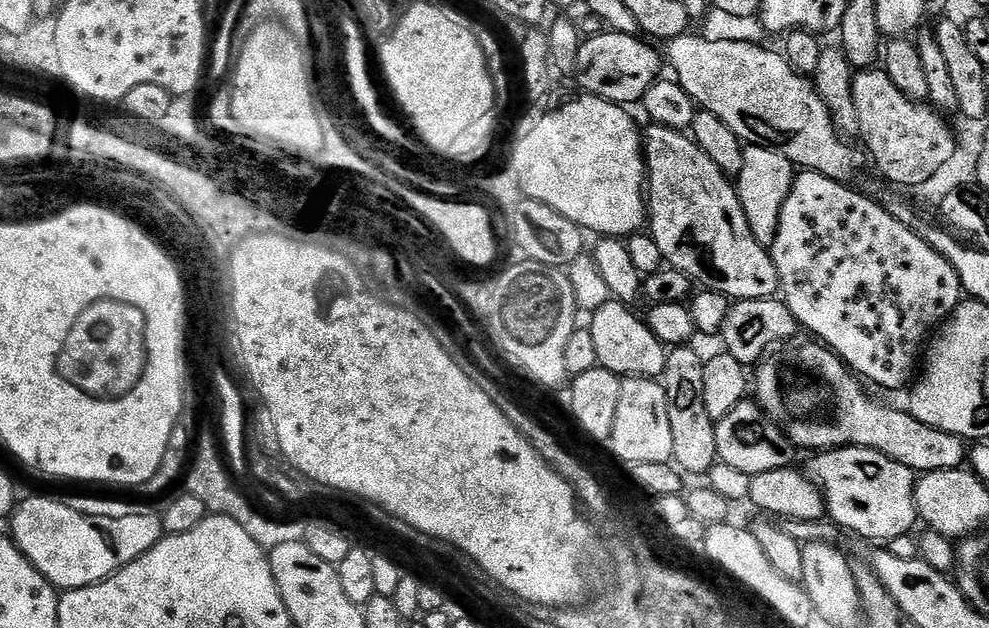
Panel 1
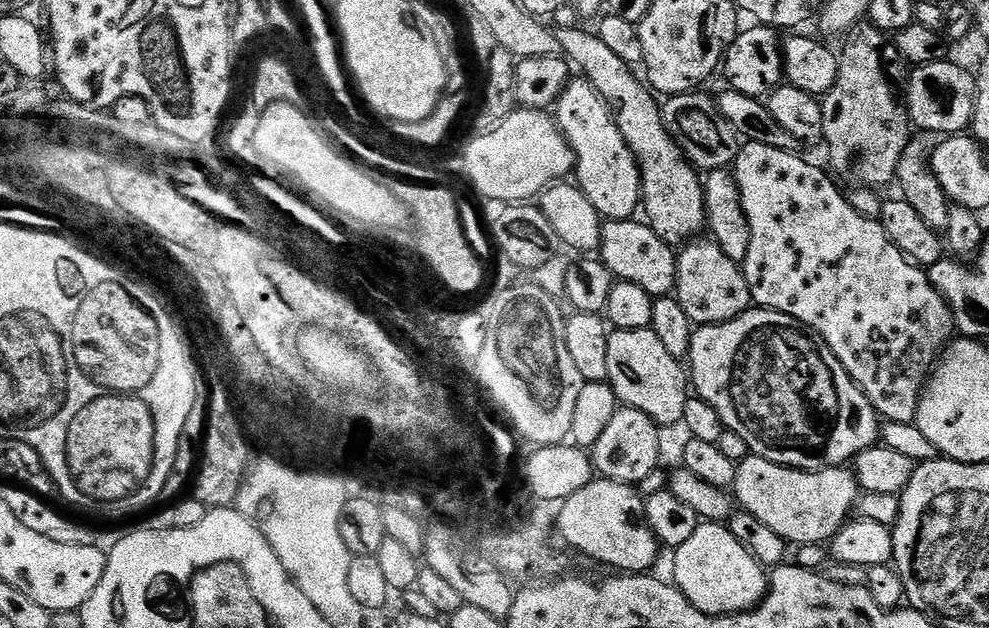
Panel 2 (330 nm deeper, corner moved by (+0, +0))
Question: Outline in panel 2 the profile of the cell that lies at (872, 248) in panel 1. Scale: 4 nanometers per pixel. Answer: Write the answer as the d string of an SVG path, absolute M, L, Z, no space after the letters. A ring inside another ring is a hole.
M747 142L739 145L734 161L734 175L736 185L742 198L742 210L746 210L746 218L750 222L750 254L746 254L743 262L744 277L750 286L752 303L757 308L769 308L771 312L781 312L805 326L812 329L817 336L824 339L824 344L830 346L830 350L842 362L842 366L850 374L850 378L866 394L868 401L875 406L877 413L885 421L913 423L916 419L916 408L920 405L920 393L928 382L928 377L946 345L954 336L954 321L950 306L934 290L927 271L919 264L912 261L894 246L894 242L888 240L886 230L881 226L879 220L862 218L850 206L847 195L842 191L841 185L825 169L815 168L808 160L803 160L796 152L786 150L774 150L774 146L762 146L761 144L750 144Z

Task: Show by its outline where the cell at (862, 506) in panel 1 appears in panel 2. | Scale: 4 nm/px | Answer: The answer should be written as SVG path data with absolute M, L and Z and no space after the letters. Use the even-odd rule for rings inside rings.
M751 454L736 466L735 503L743 511L754 514L758 522L770 526L774 534L792 546L827 545L848 523L861 495L862 489L855 471L844 466L804 472L800 468L787 468Z

